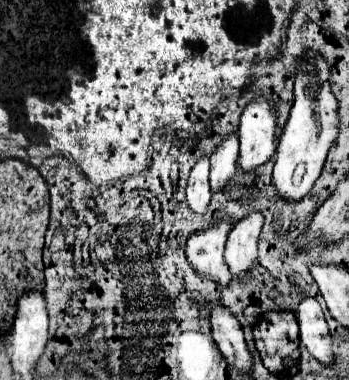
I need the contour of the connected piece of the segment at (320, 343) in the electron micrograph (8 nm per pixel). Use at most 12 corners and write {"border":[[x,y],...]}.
{"border":[[316,298],[296,308],[300,344],[324,364],[332,340]]}

